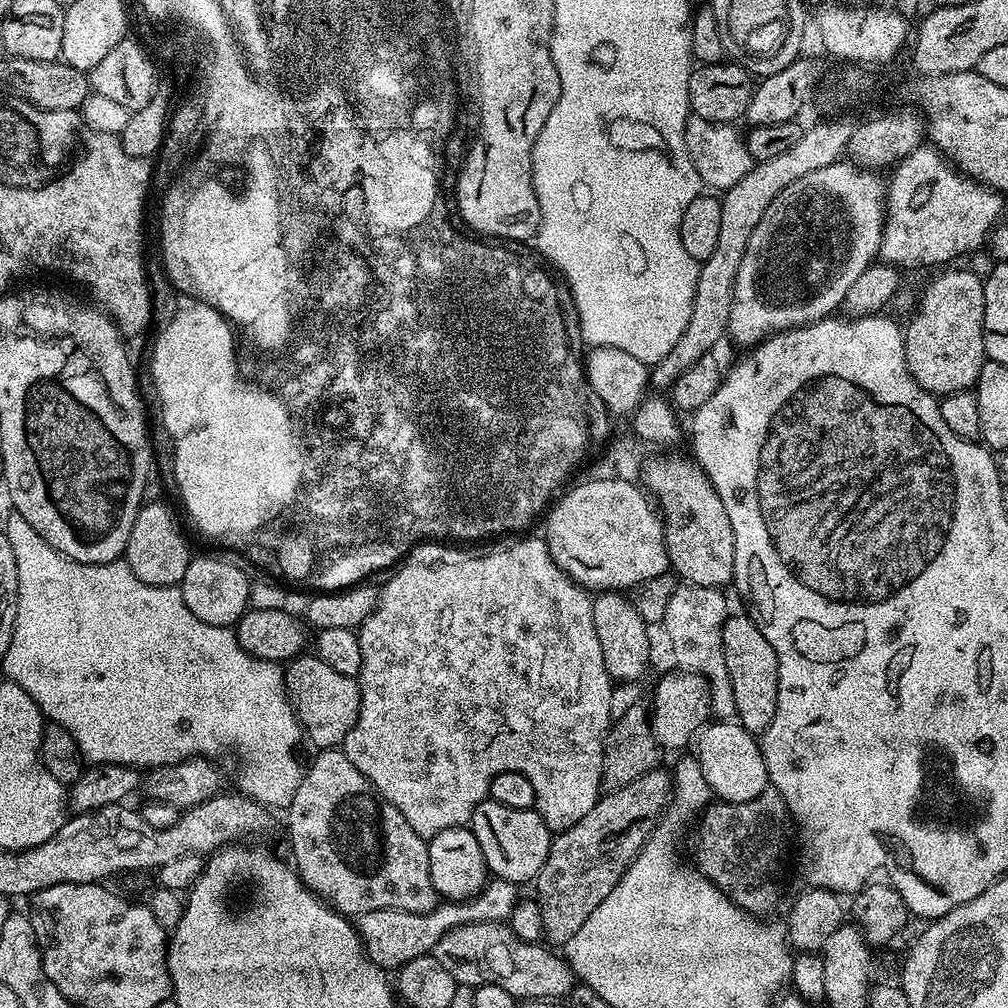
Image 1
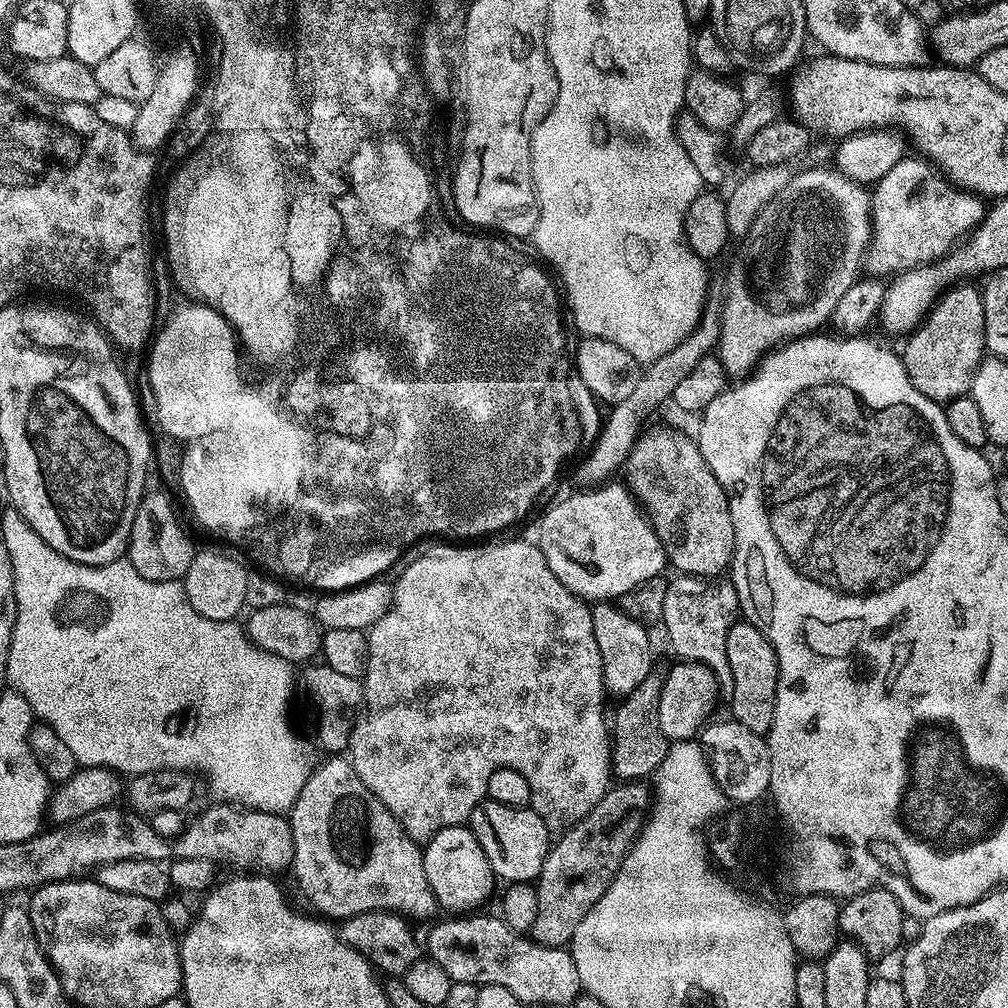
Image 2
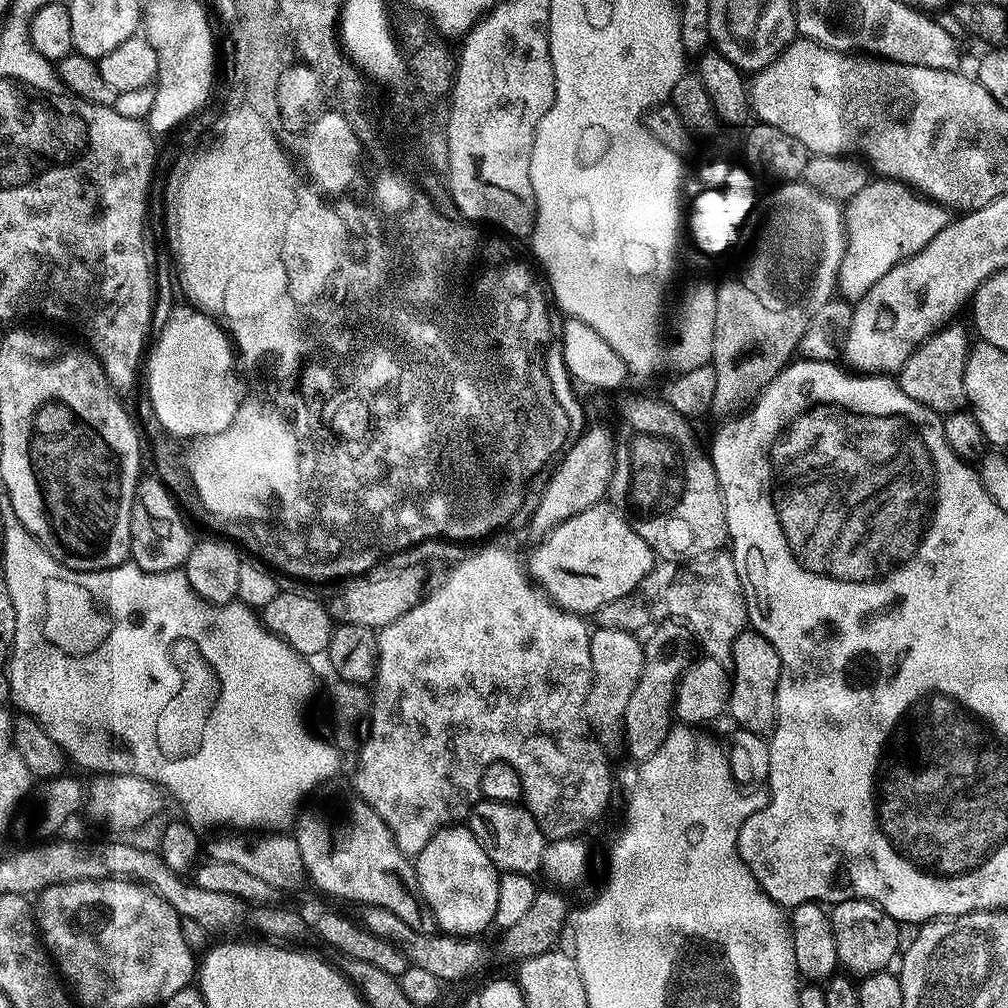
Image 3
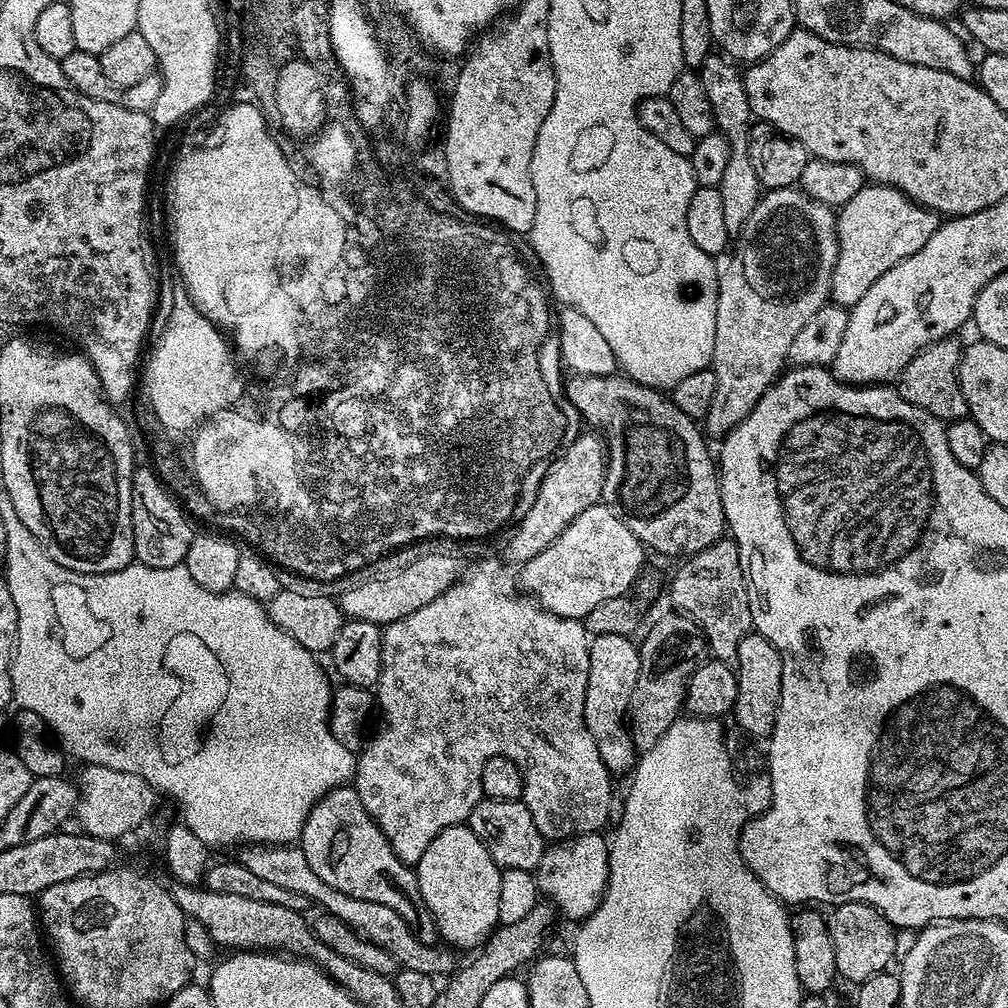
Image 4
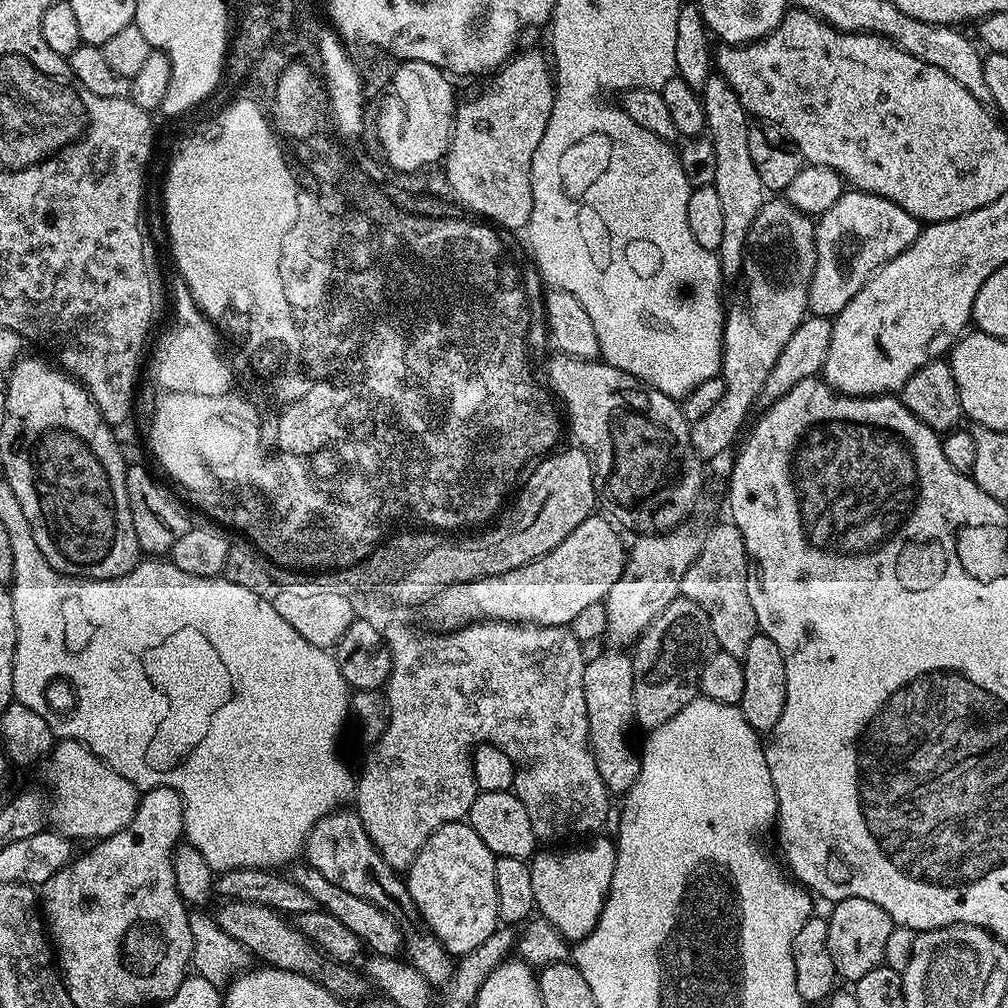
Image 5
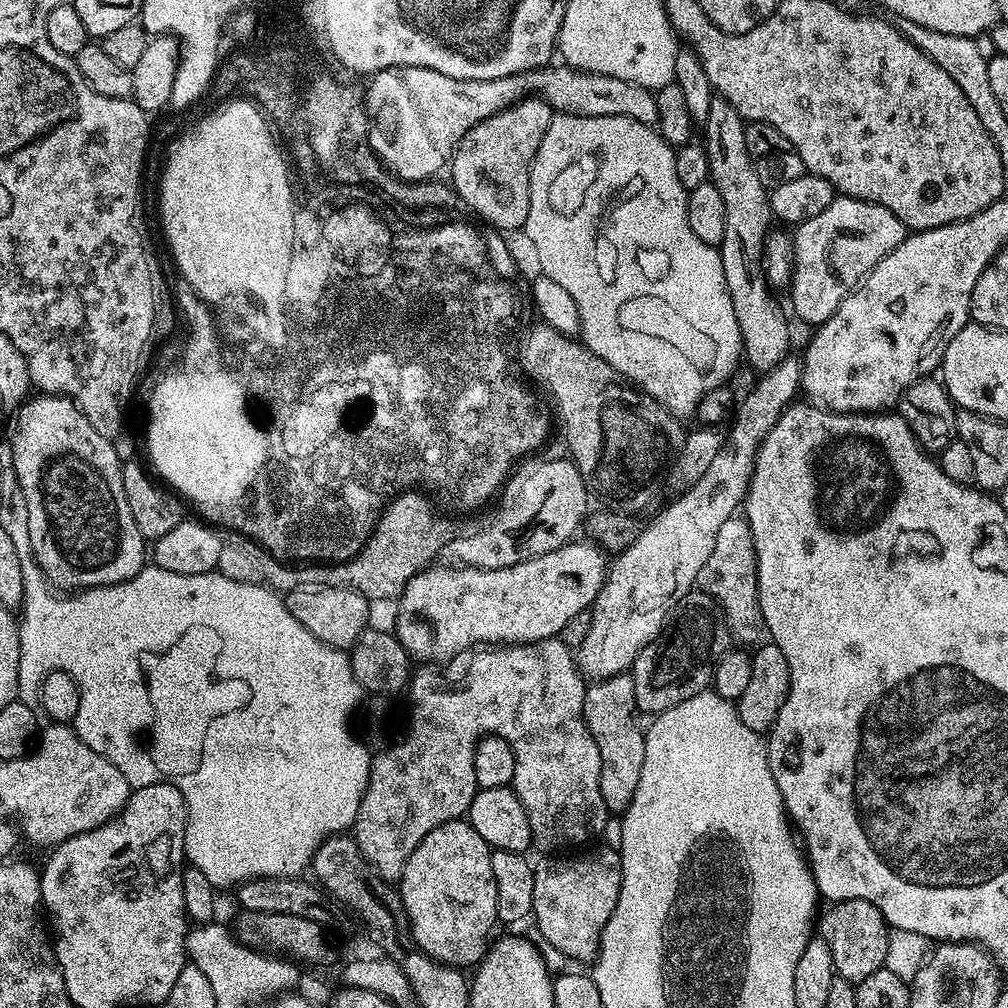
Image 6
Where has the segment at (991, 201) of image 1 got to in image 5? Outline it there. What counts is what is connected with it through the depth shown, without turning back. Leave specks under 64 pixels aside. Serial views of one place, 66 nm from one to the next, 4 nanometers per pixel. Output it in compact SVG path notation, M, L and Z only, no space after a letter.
M846 190L830 210L826 210L815 221L816 226L816 265L814 278L808 287L808 311L813 316L827 316L835 318L837 314L866 286L866 282L873 276L887 260L898 258L910 247L922 231L921 221L915 220L902 206L890 202L881 196L869 192Z

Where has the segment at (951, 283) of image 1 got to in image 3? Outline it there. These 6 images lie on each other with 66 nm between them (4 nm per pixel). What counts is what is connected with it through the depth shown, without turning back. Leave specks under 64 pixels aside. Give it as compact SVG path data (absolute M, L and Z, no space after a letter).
M957 322L949 323L932 335L929 340L923 340L910 354L910 358L899 370L898 383L900 388L914 402L922 402L930 410L947 414L959 412L966 404L964 375L970 351L968 332Z

